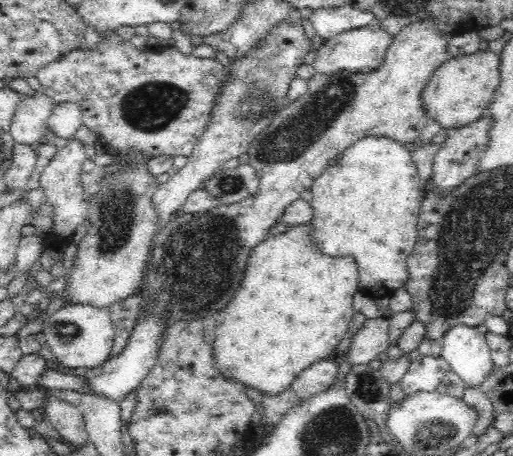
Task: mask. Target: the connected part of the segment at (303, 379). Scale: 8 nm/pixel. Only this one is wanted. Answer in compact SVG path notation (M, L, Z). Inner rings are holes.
M334 359L317 361L298 373L290 387L300 401L308 400L334 383L336 365Z

